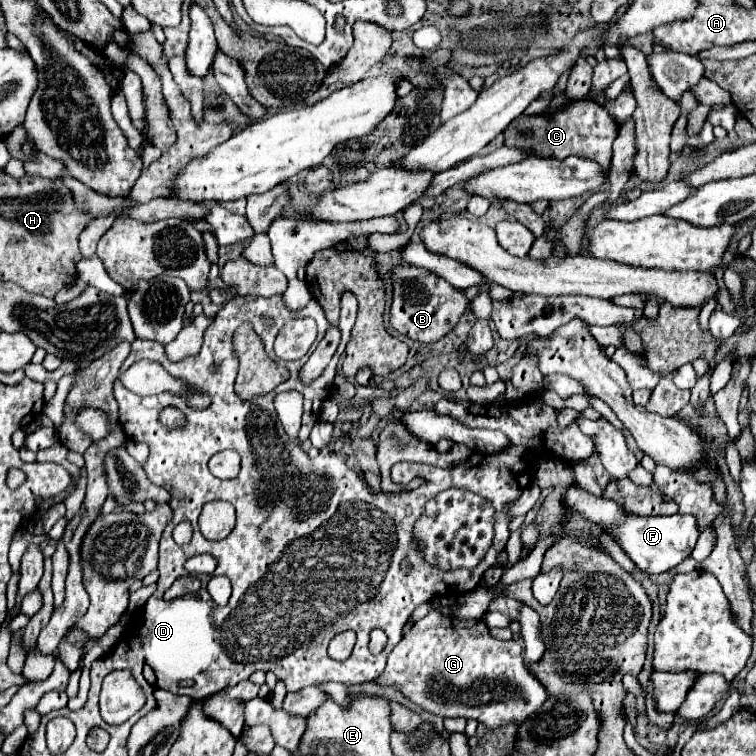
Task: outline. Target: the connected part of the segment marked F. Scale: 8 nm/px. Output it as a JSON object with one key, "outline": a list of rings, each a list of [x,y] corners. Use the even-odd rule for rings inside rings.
{"outline":[[[571,484],[565,494],[563,502],[567,510],[573,510],[575,514],[583,516],[591,524],[597,524],[603,528],[613,540],[619,544],[619,548],[635,562],[635,566],[645,574],[663,574],[677,564],[681,564],[695,548],[699,532],[693,516],[637,516],[627,512],[619,502],[609,498],[597,498],[583,490],[577,484]]]}

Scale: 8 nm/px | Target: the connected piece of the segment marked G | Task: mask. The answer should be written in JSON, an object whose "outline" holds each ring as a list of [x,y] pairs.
{"outline":[[[431,610],[413,624],[391,650],[387,668],[375,682],[399,690],[413,704],[435,716],[475,718],[489,728],[499,728],[509,722],[521,724],[549,696],[525,664],[519,642],[493,638],[483,620],[451,618],[437,610]]]}

